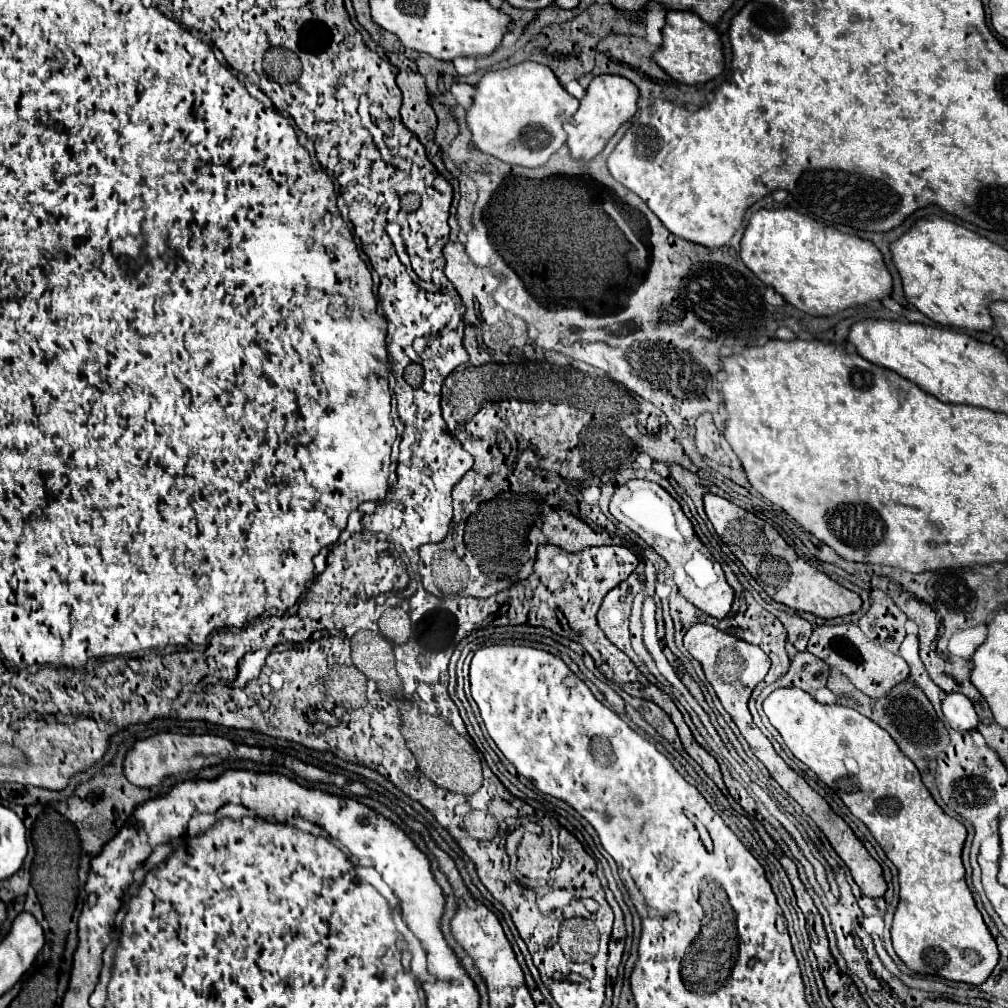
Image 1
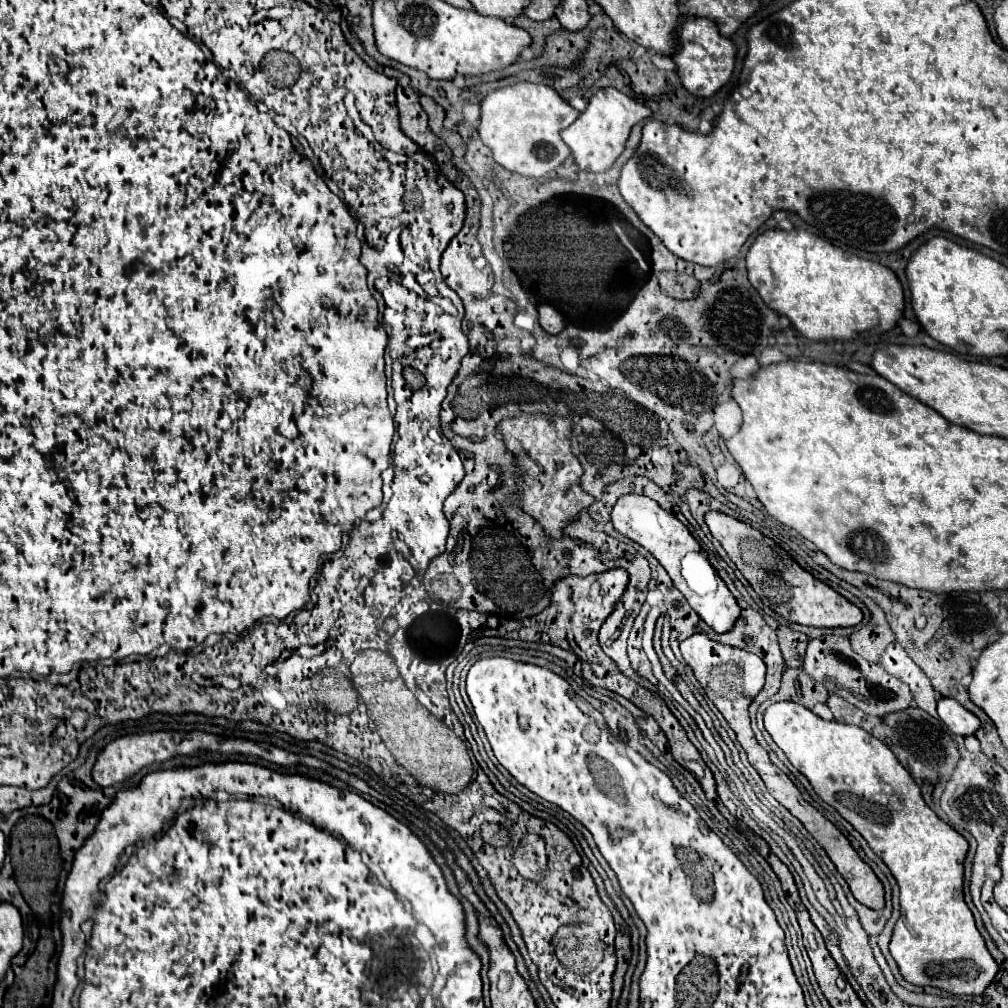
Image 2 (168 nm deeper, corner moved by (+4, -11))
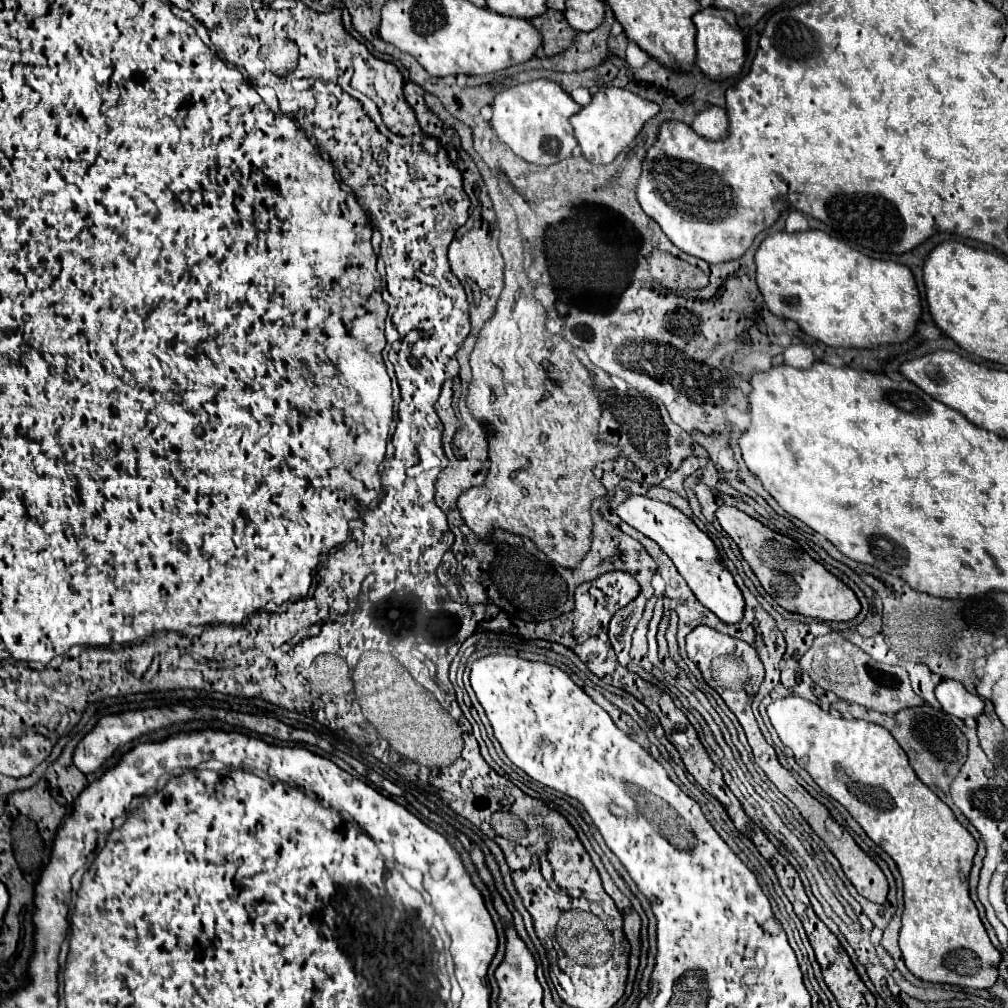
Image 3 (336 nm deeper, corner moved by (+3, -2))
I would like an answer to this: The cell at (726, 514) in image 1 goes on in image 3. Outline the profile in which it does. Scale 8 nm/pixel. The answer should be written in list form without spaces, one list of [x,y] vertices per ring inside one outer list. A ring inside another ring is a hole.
[[[721,506],[715,512],[723,532],[739,546],[743,558],[751,566],[753,574],[759,578],[761,586],[771,594],[771,598],[787,612],[795,612],[807,618],[819,618],[823,622],[845,622],[853,620],[861,612],[861,604],[855,592],[845,586],[839,578],[815,562],[797,542],[773,532],[759,520],[747,516],[745,512]]]

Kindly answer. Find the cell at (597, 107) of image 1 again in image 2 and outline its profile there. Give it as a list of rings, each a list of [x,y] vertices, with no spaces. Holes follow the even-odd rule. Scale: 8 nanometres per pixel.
[[[614,87],[598,89],[590,97],[586,111],[570,127],[566,127],[562,131],[562,139],[572,149],[576,165],[582,171],[606,171],[614,165],[614,161],[624,151],[624,145],[630,137],[630,129],[638,121],[648,119],[650,115],[652,115],[652,111],[648,107],[636,103],[628,95],[620,93],[618,89],[614,89]]]

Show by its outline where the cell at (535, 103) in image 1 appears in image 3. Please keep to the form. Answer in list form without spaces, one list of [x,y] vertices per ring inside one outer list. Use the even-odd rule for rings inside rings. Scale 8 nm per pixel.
[[[533,80],[505,88],[495,94],[491,108],[491,128],[495,136],[525,162],[551,166],[569,158],[577,146],[569,118],[579,112],[581,106],[553,80]]]

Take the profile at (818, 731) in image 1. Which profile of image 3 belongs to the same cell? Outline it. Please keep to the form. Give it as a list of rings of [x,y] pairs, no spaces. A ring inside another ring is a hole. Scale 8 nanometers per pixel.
[[[787,696],[771,702],[767,706],[767,714],[781,742],[793,750],[797,764],[811,774],[811,778],[825,794],[843,804],[855,818],[855,822],[865,830],[865,834],[895,860],[903,876],[905,892],[899,948],[909,972],[925,982],[953,984],[963,988],[991,988],[997,978],[997,964],[1001,960],[1001,954],[991,944],[979,920],[977,908],[969,898],[969,870],[973,866],[977,842],[957,822],[951,808],[917,778],[917,774],[909,766],[907,754],[901,750],[895,738],[879,724],[831,716],[817,704],[797,696]]]

